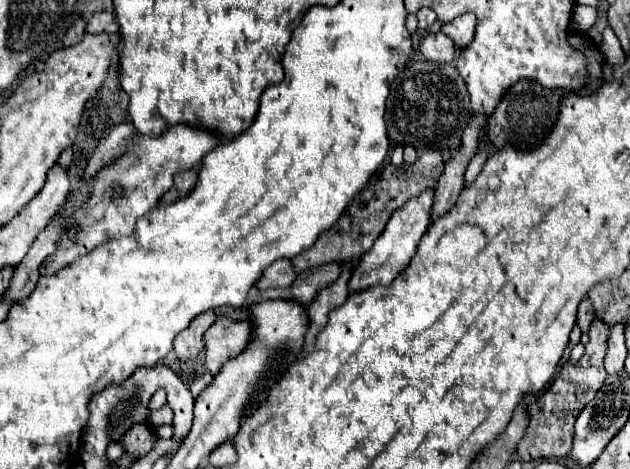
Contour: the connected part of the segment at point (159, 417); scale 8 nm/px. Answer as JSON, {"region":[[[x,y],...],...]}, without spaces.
{"region":[[[161,407],[161,409],[157,409],[157,411],[151,411],[151,415],[149,415],[149,423],[153,425],[153,427],[157,427],[157,425],[171,425],[173,423],[173,409],[171,407]]]}

